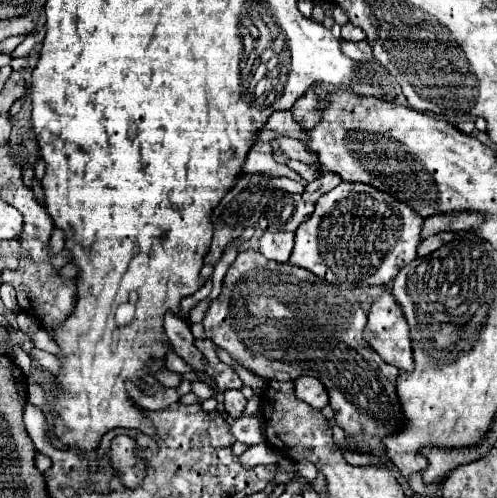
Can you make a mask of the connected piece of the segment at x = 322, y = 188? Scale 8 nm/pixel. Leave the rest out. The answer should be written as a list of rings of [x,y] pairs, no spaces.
[[[324,173],[320,179],[316,179],[316,181],[306,185],[306,189],[302,193],[302,199],[308,201],[308,203],[316,203],[318,197],[322,197],[330,189],[334,189],[338,183],[340,181],[338,181],[338,177],[334,177],[334,173]]]

